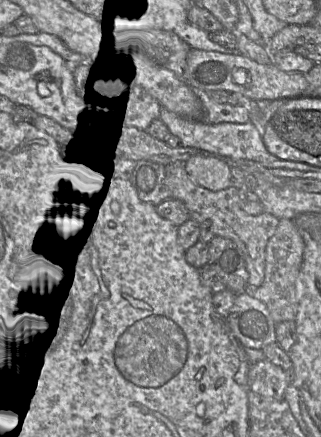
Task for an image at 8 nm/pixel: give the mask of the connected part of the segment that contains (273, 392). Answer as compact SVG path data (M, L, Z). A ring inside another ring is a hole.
M267 358L250 364L249 390L275 400L284 399L287 387L292 383L290 371L283 370Z

